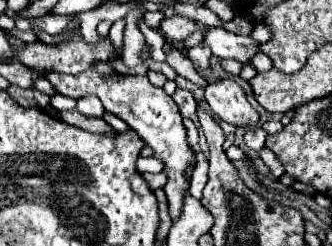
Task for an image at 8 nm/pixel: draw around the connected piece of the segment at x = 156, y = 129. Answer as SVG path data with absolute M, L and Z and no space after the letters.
M86 70L84 74L48 74L46 76L52 86L68 98L80 100L84 96L98 96L102 106L106 108L106 112L122 118L132 130L138 132L138 136L154 150L154 156L160 158L164 162L164 174L168 176L168 182L164 186L164 192L168 196L168 210L170 210L170 218L172 222L176 222L182 214L182 206L190 188L190 180L186 176L188 170L192 170L196 166L196 152L192 150L192 146L186 140L186 128L182 124L182 116L180 110L176 106L176 102L162 90L156 88L148 82L146 76L122 76L118 78L102 78L96 70Z

